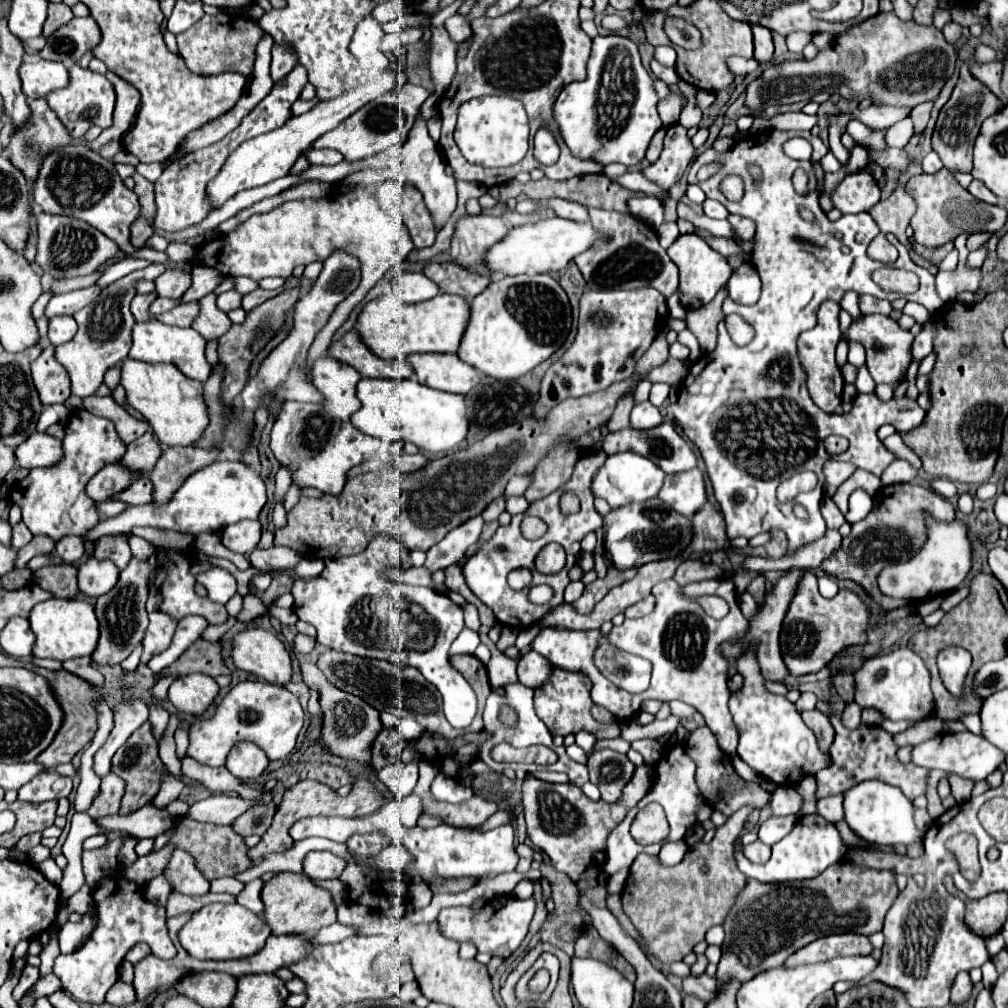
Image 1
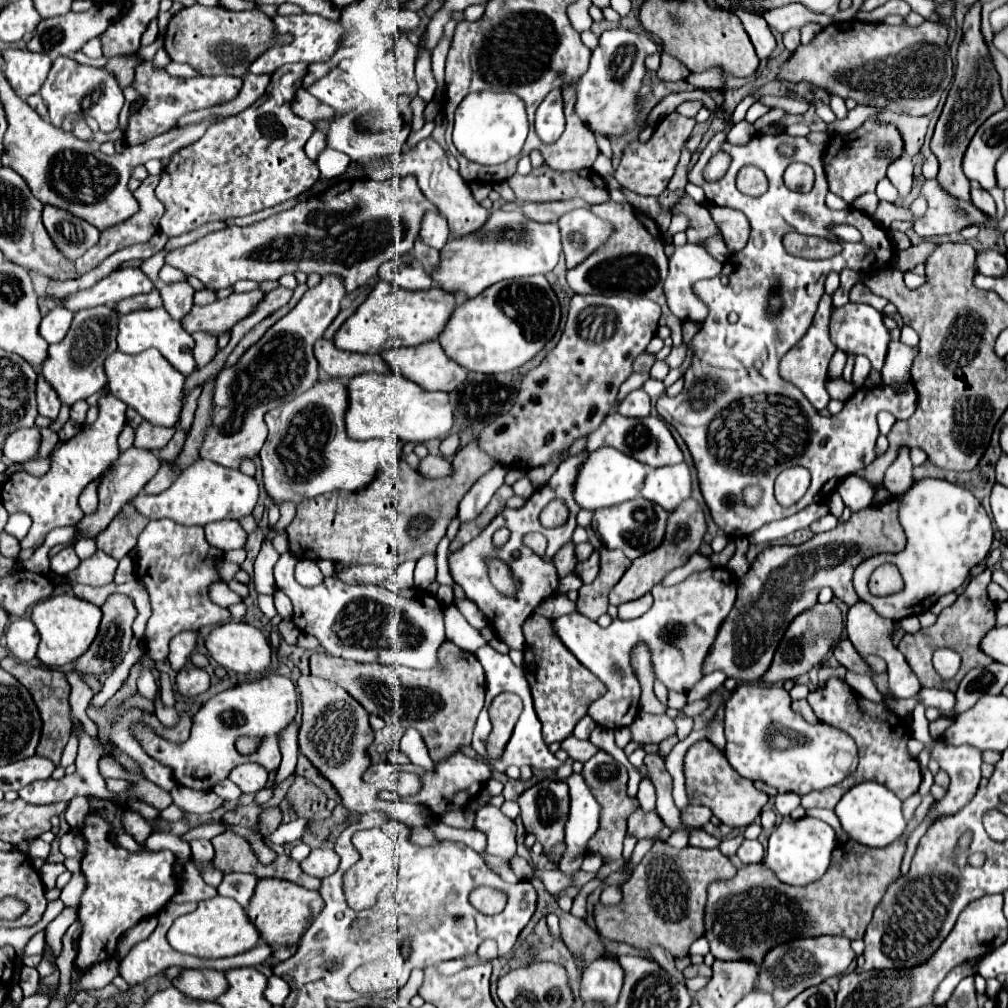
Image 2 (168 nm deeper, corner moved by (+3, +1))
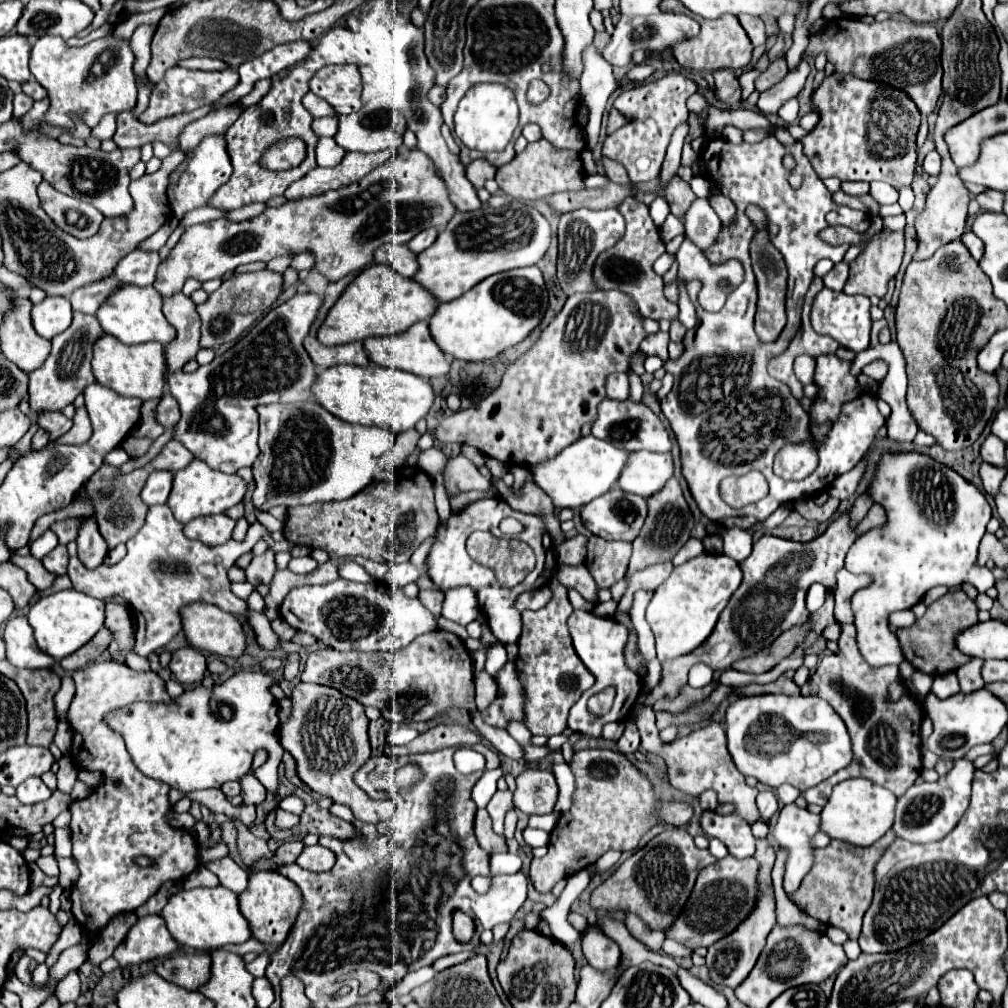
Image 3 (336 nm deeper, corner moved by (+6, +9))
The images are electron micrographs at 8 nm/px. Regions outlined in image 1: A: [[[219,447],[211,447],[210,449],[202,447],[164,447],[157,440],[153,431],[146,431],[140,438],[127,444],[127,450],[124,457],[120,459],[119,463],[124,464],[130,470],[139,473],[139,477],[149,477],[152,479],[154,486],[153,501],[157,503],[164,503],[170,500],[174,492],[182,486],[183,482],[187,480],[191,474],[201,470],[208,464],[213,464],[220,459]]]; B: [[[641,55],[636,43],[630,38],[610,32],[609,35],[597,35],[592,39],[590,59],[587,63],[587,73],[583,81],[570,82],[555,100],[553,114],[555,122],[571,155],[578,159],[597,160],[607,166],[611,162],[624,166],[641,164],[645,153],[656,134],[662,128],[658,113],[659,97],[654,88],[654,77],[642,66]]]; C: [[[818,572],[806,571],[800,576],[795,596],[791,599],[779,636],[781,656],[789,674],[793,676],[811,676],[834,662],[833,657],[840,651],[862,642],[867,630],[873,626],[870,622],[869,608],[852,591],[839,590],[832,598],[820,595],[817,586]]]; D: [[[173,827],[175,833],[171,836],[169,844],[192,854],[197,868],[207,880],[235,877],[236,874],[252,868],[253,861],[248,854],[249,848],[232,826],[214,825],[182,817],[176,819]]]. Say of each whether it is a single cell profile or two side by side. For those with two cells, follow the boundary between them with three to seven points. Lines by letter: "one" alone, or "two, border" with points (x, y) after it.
A: two, border (164, 447), (149, 472), (149, 476)
B: one
C: one
D: one

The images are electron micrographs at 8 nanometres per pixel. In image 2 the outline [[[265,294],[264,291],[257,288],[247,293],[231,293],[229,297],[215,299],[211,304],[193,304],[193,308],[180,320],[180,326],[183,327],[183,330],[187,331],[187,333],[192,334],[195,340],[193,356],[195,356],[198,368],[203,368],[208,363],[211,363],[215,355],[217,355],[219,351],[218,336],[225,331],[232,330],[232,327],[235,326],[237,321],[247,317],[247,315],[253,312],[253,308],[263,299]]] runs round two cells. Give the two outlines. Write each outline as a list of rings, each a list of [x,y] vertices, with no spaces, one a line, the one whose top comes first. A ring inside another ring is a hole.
[[[257,288],[247,293],[231,293],[229,297],[215,299],[211,304],[193,304],[193,308],[180,320],[180,326],[189,334],[205,331],[219,336],[232,330],[237,321],[253,312],[265,294]]]
[[[195,331],[195,333],[192,333],[192,336],[195,340],[193,356],[195,356],[197,367],[203,368],[213,361],[213,358],[219,351],[218,336],[205,331]]]

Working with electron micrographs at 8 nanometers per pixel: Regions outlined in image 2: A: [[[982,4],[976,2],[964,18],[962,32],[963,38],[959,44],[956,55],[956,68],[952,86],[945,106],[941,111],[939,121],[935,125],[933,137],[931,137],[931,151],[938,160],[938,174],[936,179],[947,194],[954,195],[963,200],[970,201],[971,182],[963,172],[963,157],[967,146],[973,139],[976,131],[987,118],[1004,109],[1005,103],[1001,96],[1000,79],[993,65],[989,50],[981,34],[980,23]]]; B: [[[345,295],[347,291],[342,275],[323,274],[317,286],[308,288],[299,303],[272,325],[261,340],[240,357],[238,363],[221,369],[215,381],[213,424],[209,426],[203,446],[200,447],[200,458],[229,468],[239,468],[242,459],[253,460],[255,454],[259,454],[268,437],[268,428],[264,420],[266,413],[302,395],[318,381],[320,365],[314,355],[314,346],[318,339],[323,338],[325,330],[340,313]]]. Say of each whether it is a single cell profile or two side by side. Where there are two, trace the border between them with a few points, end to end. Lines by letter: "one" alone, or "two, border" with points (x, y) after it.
A: one
B: one

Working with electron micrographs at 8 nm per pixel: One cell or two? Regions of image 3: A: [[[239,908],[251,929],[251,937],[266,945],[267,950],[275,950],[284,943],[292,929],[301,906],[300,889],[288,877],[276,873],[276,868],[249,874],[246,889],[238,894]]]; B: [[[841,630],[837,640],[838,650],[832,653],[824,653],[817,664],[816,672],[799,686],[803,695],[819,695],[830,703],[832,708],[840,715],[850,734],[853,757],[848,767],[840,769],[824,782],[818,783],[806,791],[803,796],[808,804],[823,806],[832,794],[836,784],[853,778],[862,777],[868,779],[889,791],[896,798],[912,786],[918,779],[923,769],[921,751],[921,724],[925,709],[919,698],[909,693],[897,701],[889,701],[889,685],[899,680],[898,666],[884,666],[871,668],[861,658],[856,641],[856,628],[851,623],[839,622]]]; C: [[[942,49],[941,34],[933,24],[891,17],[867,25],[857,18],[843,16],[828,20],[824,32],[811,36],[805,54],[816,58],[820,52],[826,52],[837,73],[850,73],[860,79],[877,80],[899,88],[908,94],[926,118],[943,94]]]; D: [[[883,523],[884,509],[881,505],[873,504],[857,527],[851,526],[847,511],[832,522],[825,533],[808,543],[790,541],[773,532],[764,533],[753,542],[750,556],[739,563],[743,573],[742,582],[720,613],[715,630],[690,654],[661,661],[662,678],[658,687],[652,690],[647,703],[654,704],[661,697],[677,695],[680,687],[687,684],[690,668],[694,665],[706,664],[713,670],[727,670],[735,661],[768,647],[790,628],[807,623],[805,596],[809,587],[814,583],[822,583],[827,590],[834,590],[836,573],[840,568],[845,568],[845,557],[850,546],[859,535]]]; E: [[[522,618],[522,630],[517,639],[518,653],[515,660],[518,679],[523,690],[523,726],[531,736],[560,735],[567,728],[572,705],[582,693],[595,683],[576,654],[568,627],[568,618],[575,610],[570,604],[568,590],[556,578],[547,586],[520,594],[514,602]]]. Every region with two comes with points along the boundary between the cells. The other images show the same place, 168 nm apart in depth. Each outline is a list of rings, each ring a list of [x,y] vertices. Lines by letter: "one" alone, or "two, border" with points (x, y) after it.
A: one
B: one
C: one
D: one
E: two, border (548, 585), (551, 596), (547, 603), (535, 610), (526, 609), (521, 614)

